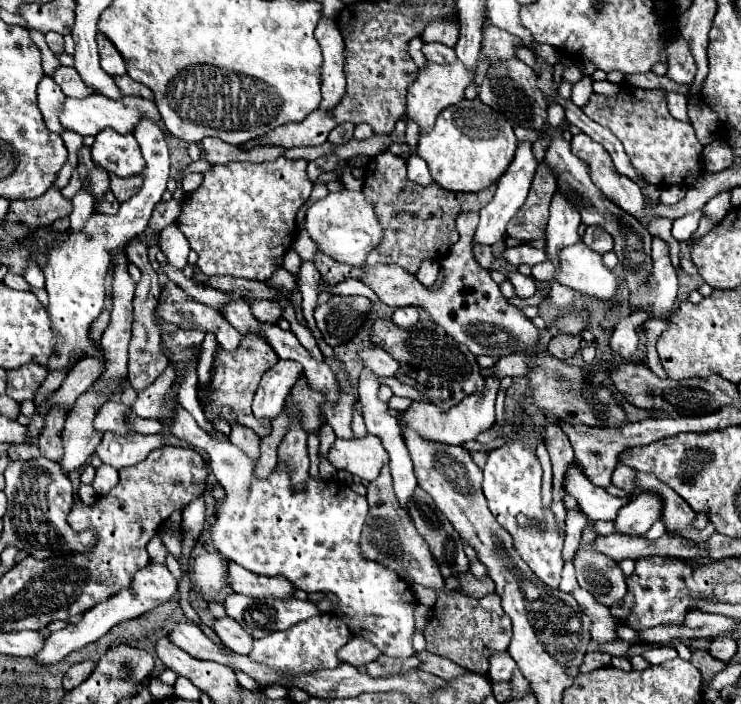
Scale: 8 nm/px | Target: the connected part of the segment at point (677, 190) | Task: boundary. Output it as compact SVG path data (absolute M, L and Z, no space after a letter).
M672 185L672 187L662 189L662 193L660 193L660 201L662 201L662 203L666 203L666 205L672 205L672 203L678 203L678 201L682 199L682 195L684 195L684 193L686 193L686 191L684 191L684 187Z

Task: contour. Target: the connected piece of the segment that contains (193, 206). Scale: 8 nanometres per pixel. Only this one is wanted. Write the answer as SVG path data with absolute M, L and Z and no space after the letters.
M278 157L274 161L264 161L264 163L248 163L248 161L230 161L226 165L212 165L206 173L204 173L204 181L202 185L184 197L184 207L178 215L178 229L186 235L190 247L198 253L198 269L204 275L232 275L232 277L246 277L246 279L256 279L256 281L266 281L272 271L276 271L278 267L282 267L282 257L286 255L286 251L292 247L294 237L296 237L296 213L302 207L302 203L310 197L312 193L312 185L306 173L306 161L304 159L286 159L286 157Z

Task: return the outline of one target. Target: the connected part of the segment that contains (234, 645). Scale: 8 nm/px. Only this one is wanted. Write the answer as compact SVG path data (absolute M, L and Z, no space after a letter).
M230 617L214 619L214 631L222 639L222 643L228 649L232 649L234 653L240 653L240 655L250 653L252 637L246 635L246 631L242 631L242 627L238 627L238 623L234 623L234 619L230 619Z

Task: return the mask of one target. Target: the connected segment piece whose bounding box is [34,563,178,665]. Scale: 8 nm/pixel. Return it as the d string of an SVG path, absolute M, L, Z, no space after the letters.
M148 563L148 567L136 571L132 583L130 583L130 589L124 589L116 595L112 595L110 599L98 603L98 607L92 607L88 609L82 619L78 623L72 623L56 633L52 633L48 639L46 639L46 647L34 657L36 661L42 661L42 665L50 665L50 663L58 663L60 659L64 659L68 653L76 651L76 649L82 649L86 647L88 643L94 643L98 641L102 635L106 635L114 625L122 623L122 621L128 621L128 619L134 619L162 603L166 603L168 599L172 599L172 595L176 593L176 587L178 587L178 581L174 579L174 575L168 571L166 565L160 565L160 563Z

